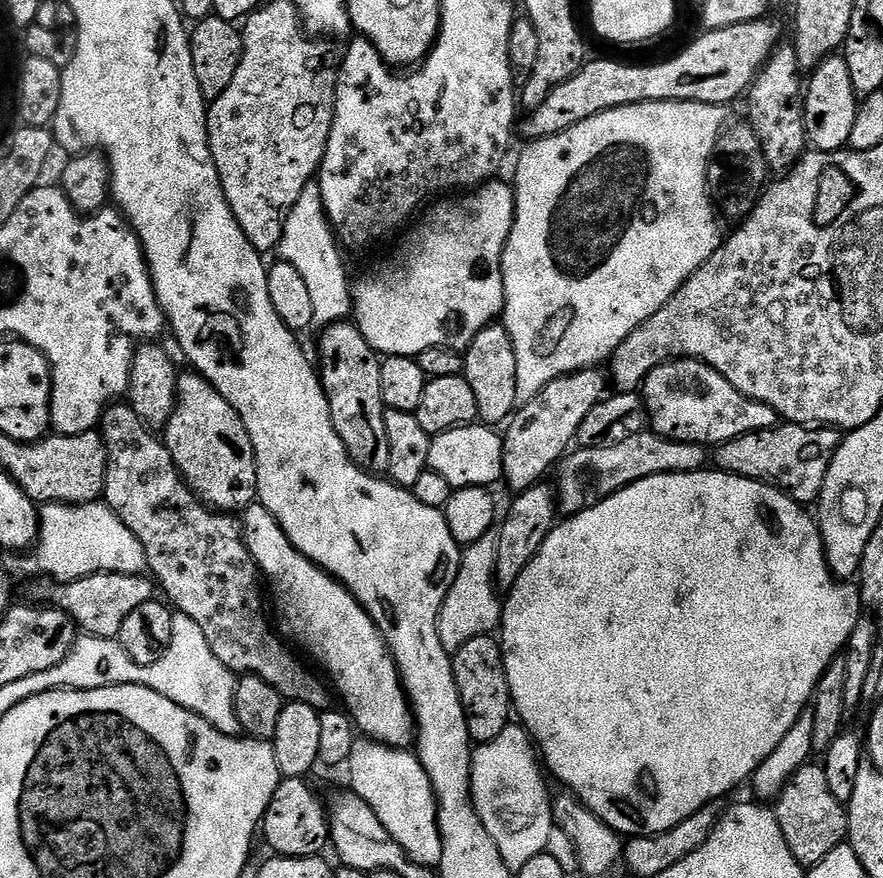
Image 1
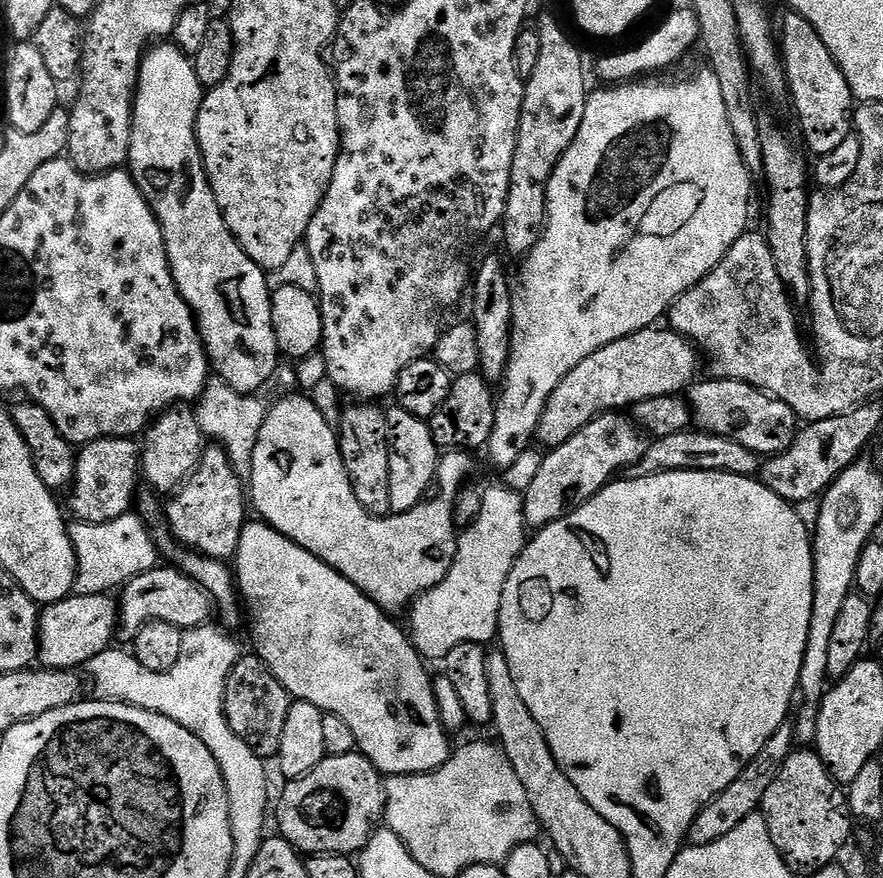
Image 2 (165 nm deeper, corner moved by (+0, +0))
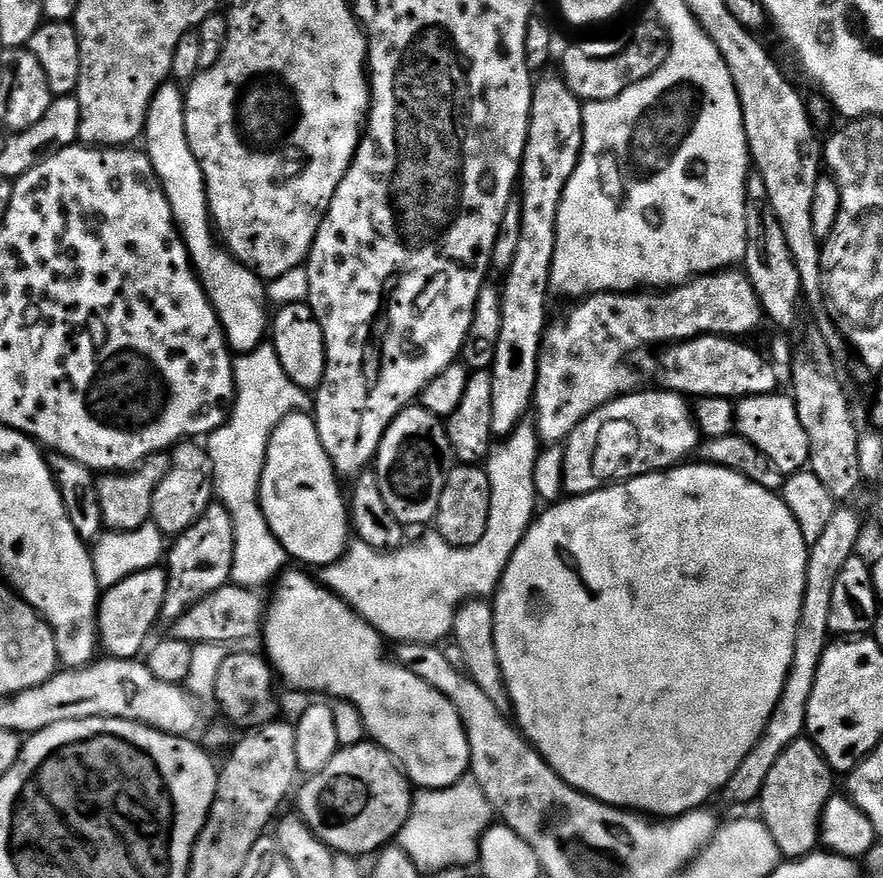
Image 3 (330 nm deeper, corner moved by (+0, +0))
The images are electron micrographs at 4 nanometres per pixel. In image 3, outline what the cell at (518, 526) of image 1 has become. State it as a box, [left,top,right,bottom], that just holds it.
[564,390,702,497]

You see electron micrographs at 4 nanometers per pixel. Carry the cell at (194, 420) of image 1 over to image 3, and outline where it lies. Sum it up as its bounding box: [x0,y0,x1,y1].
[160,502,234,622]

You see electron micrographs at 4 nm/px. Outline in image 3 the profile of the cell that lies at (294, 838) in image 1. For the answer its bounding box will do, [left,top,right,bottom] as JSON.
[295,742,414,858]

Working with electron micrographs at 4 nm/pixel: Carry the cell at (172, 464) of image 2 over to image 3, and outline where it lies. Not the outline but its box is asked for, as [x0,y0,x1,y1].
[151,439,214,538]

